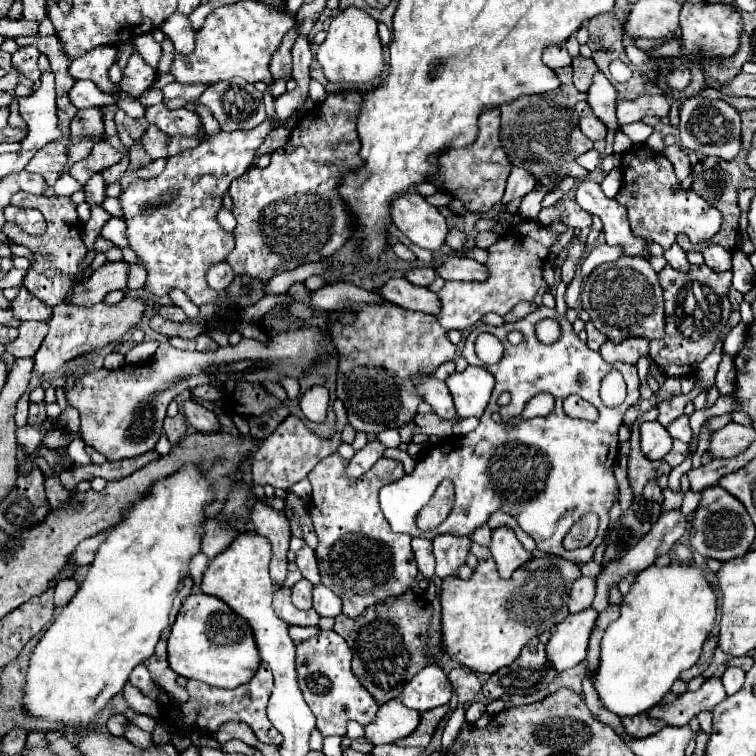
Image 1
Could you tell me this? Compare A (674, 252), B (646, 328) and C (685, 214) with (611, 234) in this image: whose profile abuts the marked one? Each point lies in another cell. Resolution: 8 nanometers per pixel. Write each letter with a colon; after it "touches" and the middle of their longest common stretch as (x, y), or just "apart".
A: apart
B: touches (634, 255)
C: touches (628, 220)

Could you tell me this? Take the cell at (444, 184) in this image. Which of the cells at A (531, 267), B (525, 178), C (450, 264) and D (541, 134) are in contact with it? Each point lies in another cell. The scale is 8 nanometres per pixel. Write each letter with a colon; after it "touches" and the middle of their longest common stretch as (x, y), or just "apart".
A: apart
B: touches (505, 184)
C: apart
D: touches (499, 139)

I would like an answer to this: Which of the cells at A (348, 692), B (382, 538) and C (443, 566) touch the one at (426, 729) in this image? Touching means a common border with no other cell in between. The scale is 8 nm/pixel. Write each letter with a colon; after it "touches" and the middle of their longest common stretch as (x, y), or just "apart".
A: apart
B: apart
C: apart

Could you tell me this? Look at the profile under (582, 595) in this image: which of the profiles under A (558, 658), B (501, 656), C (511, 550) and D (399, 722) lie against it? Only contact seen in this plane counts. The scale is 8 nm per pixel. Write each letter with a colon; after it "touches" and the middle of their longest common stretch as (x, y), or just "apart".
A: touches (580, 610)
B: touches (569, 594)
C: apart
D: apart

